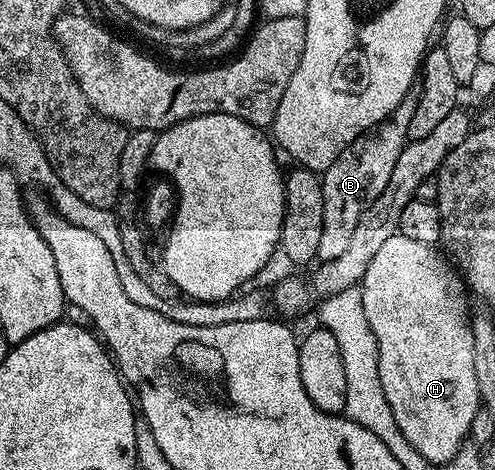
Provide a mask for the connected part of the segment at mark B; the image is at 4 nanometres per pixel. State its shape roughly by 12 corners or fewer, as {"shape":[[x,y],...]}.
{"shape":[[410,95],[321,175],[317,259],[340,257],[410,142]]}

